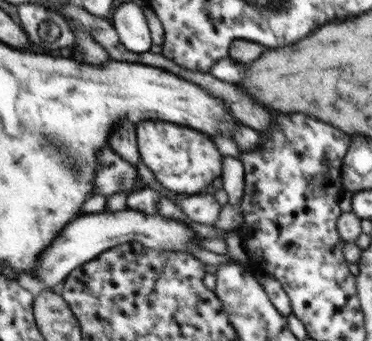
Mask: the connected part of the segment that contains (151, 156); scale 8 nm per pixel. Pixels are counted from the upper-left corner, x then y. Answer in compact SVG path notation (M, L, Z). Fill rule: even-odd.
M150 120L136 124L135 131L142 162L169 191L196 195L223 174L223 154L213 139L203 132L170 122Z

